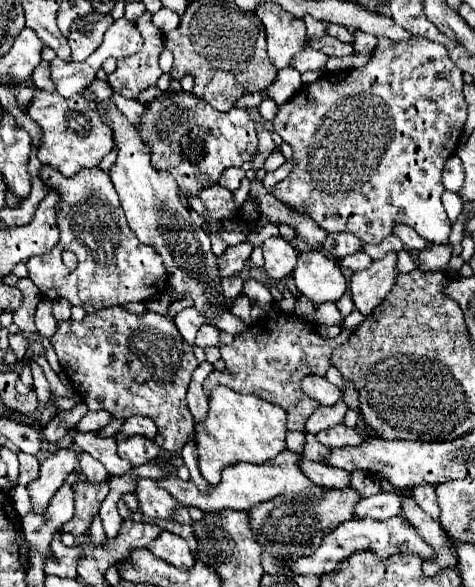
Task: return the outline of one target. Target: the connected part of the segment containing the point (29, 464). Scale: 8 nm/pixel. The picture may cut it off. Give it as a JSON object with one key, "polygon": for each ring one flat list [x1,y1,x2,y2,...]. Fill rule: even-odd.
{"polygon":[[19,453,19,483,27,485,29,481,33,481,33,477,37,477,39,473,39,459,27,453]]}

